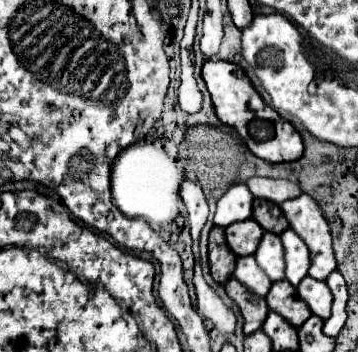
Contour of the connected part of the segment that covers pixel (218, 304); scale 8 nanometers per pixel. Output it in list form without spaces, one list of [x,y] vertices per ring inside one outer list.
[[[195,269],[193,285],[197,293],[197,313],[209,319],[221,333],[231,333],[235,329],[235,313],[223,303],[223,299],[205,283],[199,269]]]

